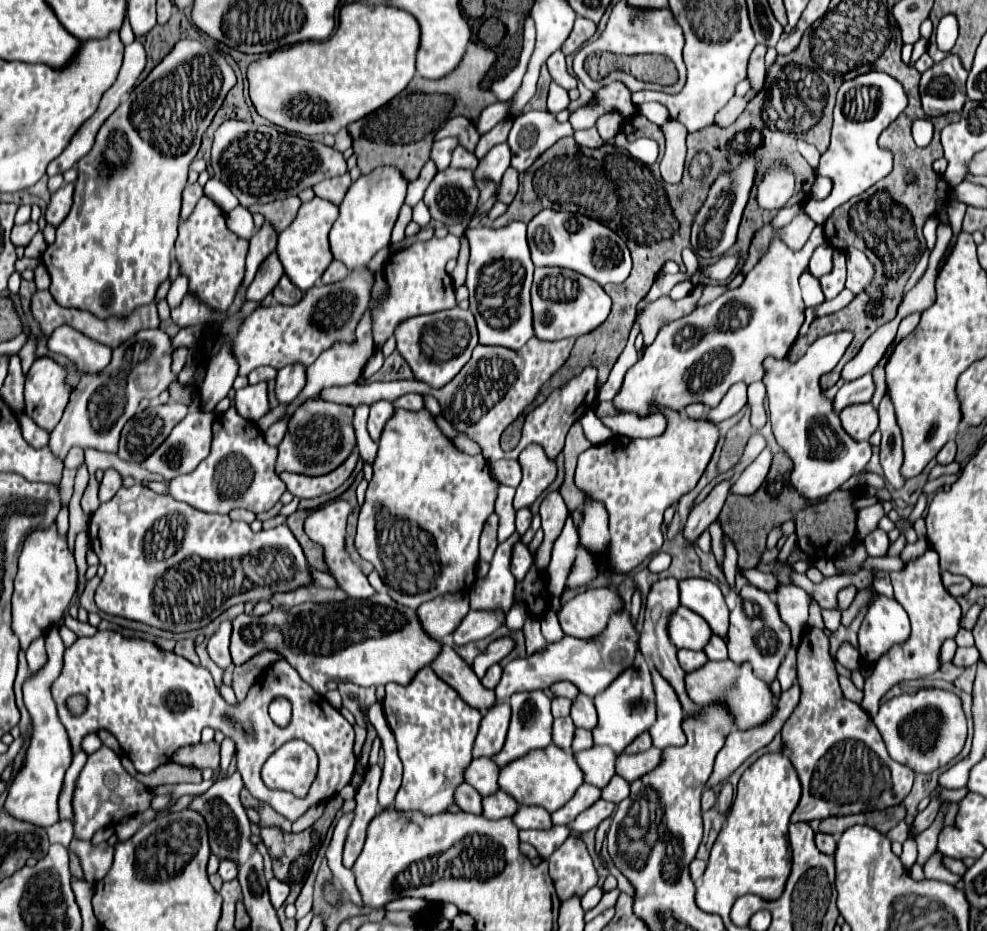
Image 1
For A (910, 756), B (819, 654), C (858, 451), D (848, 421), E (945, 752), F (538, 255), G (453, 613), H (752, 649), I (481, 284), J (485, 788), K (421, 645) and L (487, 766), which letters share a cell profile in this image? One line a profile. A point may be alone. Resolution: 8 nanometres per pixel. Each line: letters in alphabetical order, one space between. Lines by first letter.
A E
B
C
D
F
G
H
I
J L
K

